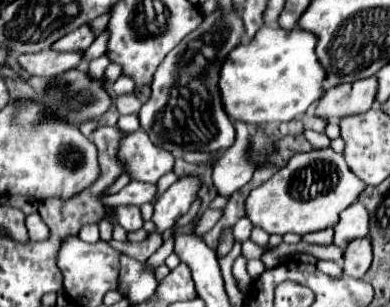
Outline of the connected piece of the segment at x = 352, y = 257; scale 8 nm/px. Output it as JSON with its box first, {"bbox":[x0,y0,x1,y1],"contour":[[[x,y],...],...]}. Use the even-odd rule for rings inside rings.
{"bbox":[344,238,372,278],"contour":[[[370,238],[352,240],[344,252],[344,274],[352,278],[362,278],[372,264]]]}

